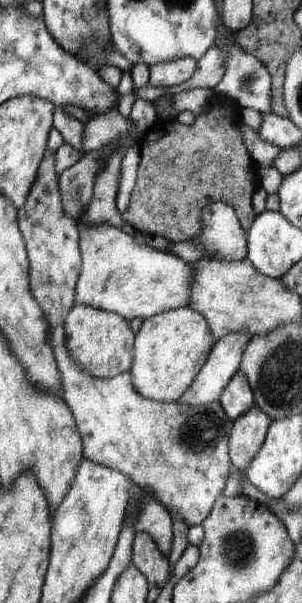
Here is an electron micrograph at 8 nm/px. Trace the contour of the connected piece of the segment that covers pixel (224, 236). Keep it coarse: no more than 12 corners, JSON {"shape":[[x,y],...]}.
{"shape":[[223,202],[201,209],[190,240],[206,258],[248,257],[246,231]]}

